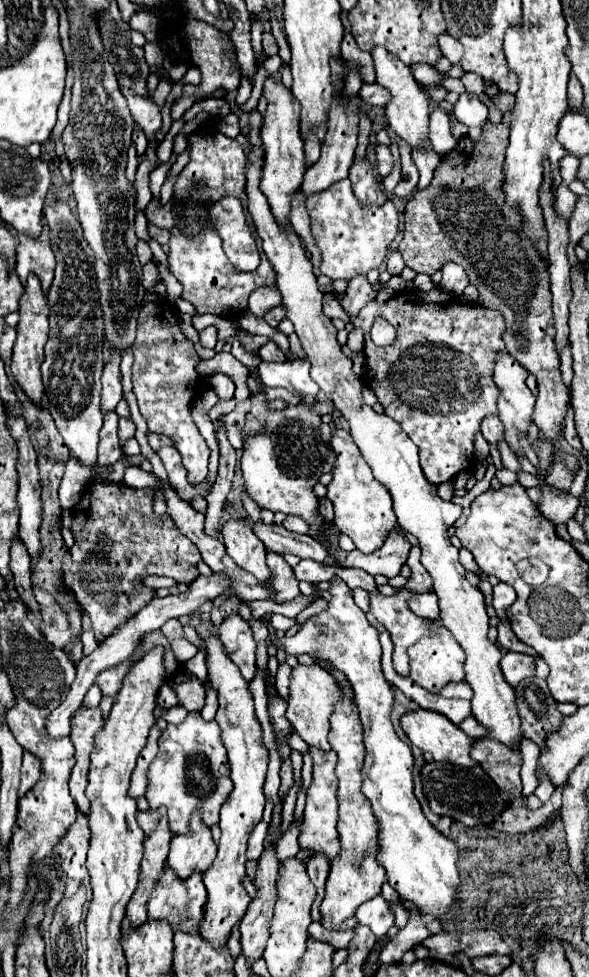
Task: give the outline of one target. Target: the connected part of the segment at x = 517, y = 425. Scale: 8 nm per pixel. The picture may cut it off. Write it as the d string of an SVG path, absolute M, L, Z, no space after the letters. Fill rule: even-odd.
M498 354L494 366L494 382L500 388L498 414L506 428L506 442L514 452L522 452L518 432L528 430L534 412L534 394L526 386L528 372L512 356Z

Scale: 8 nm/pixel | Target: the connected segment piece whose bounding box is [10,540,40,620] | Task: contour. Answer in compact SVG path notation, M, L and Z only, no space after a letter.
M16 540L10 548L10 570L12 570L12 576L14 576L14 586L16 586L16 592L20 594L20 598L24 600L26 606L30 606L32 614L36 620L40 620L40 612L38 612L38 604L34 600L34 594L32 594L32 580L30 580L30 554L24 546L22 540Z

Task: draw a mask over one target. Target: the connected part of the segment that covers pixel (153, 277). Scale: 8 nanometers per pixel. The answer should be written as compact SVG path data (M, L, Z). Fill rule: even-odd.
M153 261L148 262L148 264L143 266L143 276L142 276L142 286L146 289L146 291L151 291L158 280L158 271L156 265L154 265Z

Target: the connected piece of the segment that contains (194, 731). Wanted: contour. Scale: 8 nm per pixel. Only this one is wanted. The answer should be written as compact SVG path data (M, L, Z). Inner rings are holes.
M190 712L186 720L178 726L168 724L160 738L160 750L152 764L148 766L146 800L154 810L166 806L170 830L174 834L182 834L194 810L202 810L202 820L208 826L218 824L220 808L228 800L230 792L232 792L230 768L224 744L220 740L218 724L214 720L206 722L200 716L200 712Z

